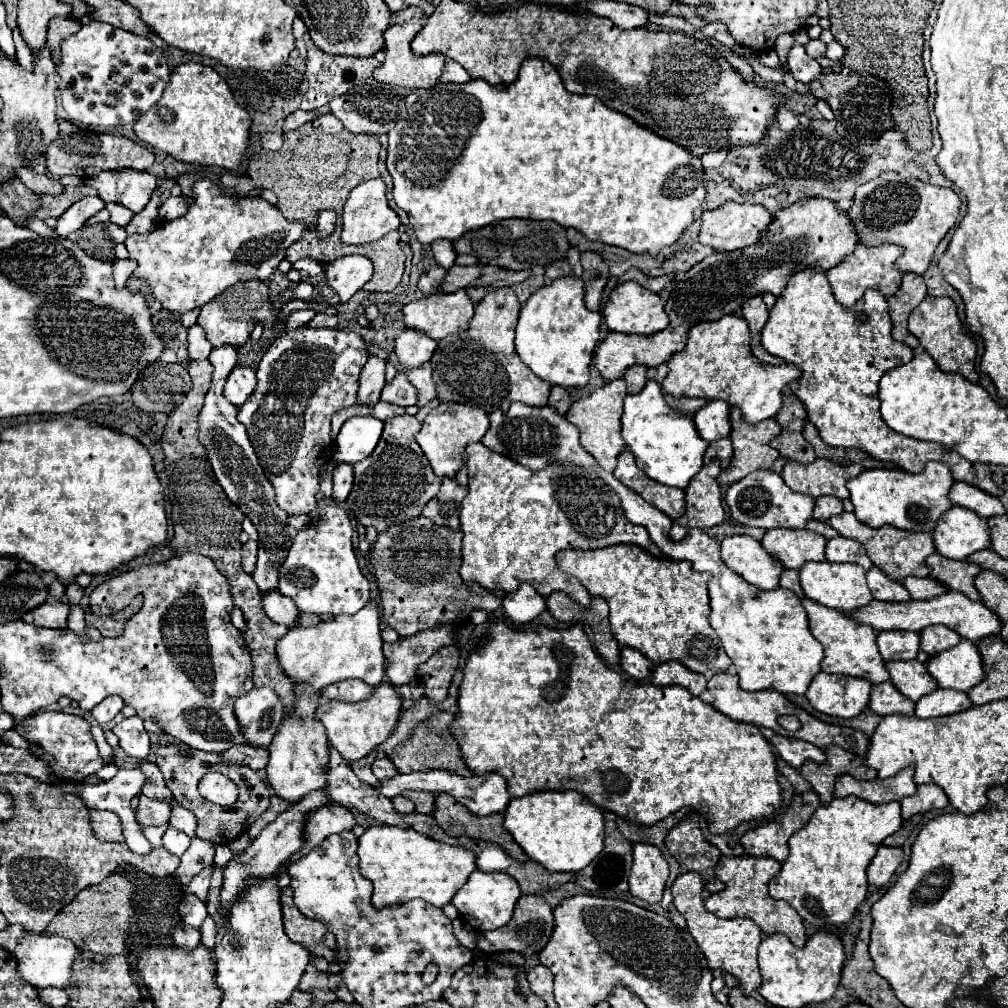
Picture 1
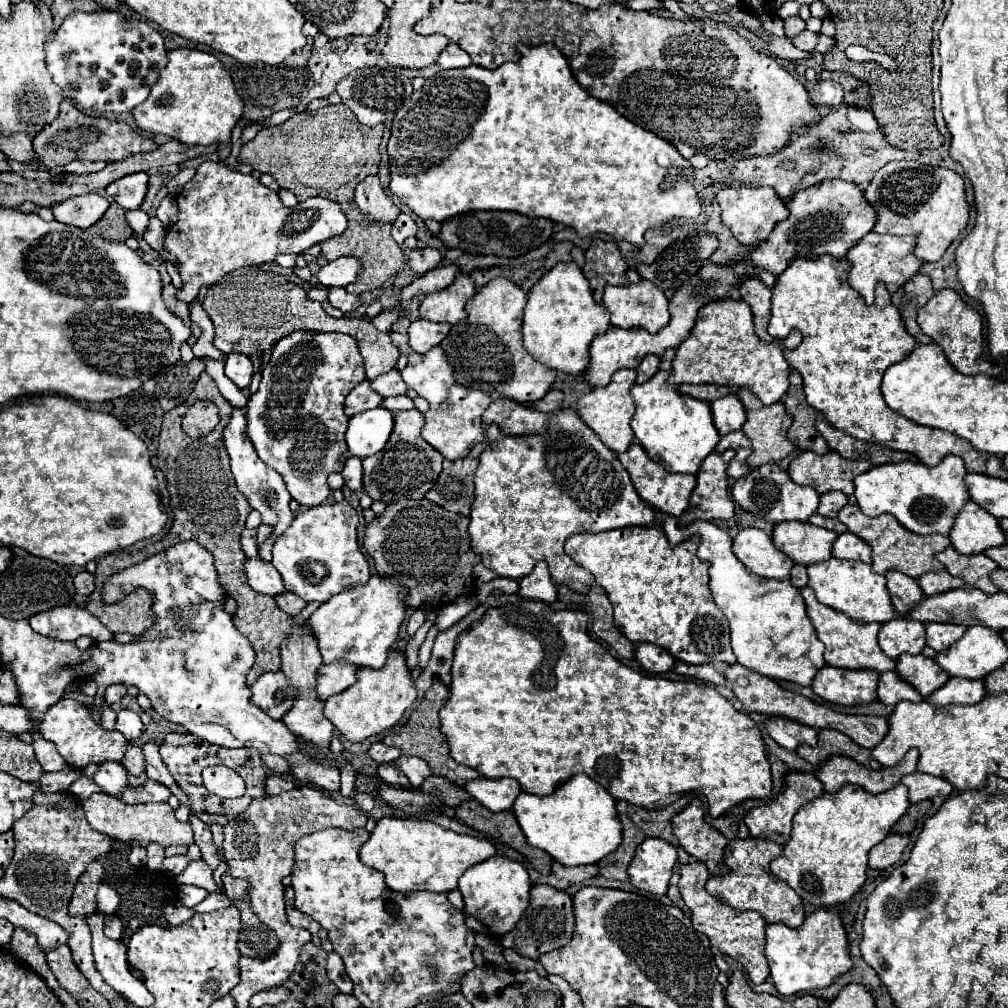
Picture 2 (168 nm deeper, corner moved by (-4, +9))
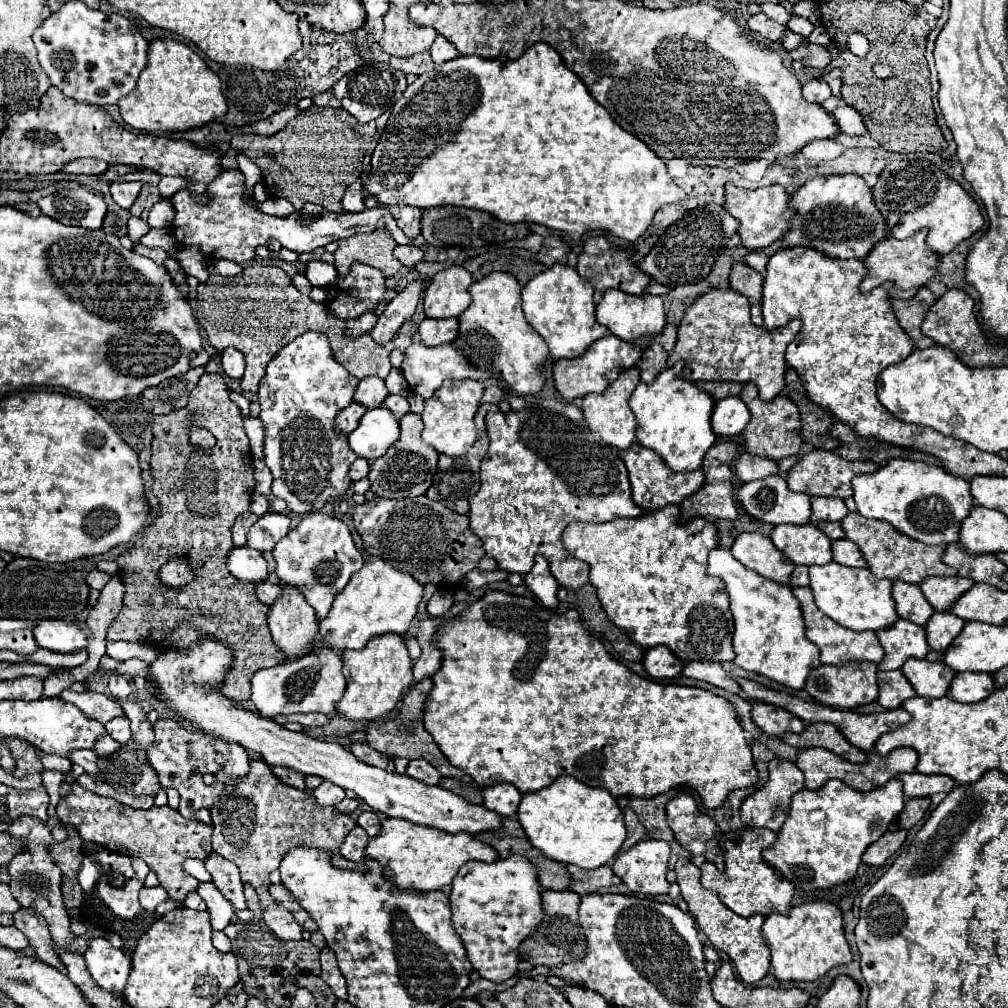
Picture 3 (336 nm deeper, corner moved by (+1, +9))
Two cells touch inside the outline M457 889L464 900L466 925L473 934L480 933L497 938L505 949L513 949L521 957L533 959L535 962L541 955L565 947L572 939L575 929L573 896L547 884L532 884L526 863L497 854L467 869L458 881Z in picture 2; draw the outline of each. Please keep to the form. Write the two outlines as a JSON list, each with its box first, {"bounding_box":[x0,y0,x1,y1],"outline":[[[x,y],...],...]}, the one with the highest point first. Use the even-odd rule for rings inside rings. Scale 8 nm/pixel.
[{"bounding_box":[457,854,533,939],"outline":[[[497,854],[470,867],[460,877],[457,888],[464,900],[463,914],[467,927],[473,934],[480,933],[497,939],[511,933],[528,908],[531,887],[533,884],[529,877],[528,865],[509,859],[505,855]]]},{"bounding_box":[499,884,575,962],"outline":[[[533,884],[530,890],[530,901],[525,913],[522,914],[516,929],[499,938],[499,943],[505,949],[513,949],[524,958],[533,959],[534,962],[556,949],[568,945],[575,929],[575,906],[573,896],[547,884]]]}]

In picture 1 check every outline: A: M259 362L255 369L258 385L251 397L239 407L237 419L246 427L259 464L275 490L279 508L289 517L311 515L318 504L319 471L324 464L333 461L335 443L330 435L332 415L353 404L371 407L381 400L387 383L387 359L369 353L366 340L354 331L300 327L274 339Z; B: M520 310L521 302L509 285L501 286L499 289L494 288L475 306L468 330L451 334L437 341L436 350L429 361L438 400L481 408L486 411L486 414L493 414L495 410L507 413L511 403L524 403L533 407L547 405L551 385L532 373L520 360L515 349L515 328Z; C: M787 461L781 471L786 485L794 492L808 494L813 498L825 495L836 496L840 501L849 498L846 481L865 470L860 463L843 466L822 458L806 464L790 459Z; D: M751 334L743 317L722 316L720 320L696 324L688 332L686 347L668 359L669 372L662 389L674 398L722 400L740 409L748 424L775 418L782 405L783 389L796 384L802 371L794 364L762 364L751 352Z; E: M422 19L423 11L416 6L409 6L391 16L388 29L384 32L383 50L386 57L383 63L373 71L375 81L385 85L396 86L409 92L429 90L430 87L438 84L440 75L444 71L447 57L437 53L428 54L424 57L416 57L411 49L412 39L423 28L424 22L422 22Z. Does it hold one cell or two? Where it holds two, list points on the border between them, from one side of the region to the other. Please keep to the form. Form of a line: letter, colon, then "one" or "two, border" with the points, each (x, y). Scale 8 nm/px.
A: two, border (369, 353), (359, 374), (356, 392), (357, 403)
B: one
C: one
D: one
E: one

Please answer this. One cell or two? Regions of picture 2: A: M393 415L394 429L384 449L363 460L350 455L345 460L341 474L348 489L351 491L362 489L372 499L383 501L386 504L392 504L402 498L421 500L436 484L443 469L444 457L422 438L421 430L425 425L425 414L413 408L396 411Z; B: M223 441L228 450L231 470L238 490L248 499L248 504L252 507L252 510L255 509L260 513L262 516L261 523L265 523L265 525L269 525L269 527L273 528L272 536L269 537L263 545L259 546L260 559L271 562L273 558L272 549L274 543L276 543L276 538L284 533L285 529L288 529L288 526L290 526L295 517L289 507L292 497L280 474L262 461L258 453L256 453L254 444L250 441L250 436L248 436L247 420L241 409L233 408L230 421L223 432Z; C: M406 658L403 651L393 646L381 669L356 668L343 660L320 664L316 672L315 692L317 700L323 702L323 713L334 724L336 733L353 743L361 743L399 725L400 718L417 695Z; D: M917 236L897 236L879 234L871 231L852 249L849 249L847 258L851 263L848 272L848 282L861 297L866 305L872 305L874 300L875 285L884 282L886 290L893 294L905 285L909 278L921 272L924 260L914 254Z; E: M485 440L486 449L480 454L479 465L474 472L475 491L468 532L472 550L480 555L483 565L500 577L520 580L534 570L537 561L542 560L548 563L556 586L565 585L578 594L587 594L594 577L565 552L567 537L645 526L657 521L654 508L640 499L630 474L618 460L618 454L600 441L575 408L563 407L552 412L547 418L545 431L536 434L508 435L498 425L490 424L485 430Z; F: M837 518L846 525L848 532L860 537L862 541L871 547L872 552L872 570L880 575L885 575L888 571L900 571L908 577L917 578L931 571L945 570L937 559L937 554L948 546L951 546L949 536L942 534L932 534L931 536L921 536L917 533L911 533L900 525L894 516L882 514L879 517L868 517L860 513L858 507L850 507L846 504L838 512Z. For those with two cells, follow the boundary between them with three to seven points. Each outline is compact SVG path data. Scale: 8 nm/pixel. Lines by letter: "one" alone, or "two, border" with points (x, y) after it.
A: two, border (363, 460), (362, 475), (363, 489)
B: one
C: two, border (357, 668), (355, 671), (355, 681), (341, 692), (329, 696), (323, 702)
D: one
E: one
F: one

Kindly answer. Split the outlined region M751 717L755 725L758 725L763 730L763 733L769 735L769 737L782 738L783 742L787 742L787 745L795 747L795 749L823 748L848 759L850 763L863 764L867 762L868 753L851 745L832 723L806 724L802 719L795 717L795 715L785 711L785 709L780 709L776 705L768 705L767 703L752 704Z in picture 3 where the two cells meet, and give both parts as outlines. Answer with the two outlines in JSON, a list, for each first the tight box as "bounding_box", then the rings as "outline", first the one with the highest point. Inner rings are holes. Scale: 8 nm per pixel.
[{"bounding_box":[751,703,806,738],"outline":[[[767,703],[752,704],[751,717],[755,725],[769,737],[782,738],[785,733],[799,734],[806,729],[806,723],[802,719]]]},{"bounding_box":[782,723,868,764],"outline":[[[832,723],[806,724],[806,729],[802,733],[785,733],[782,741],[798,750],[808,748],[828,749],[828,751],[832,751],[832,753],[836,753],[855,764],[863,764],[867,762],[868,758],[868,753],[851,745]]]}]

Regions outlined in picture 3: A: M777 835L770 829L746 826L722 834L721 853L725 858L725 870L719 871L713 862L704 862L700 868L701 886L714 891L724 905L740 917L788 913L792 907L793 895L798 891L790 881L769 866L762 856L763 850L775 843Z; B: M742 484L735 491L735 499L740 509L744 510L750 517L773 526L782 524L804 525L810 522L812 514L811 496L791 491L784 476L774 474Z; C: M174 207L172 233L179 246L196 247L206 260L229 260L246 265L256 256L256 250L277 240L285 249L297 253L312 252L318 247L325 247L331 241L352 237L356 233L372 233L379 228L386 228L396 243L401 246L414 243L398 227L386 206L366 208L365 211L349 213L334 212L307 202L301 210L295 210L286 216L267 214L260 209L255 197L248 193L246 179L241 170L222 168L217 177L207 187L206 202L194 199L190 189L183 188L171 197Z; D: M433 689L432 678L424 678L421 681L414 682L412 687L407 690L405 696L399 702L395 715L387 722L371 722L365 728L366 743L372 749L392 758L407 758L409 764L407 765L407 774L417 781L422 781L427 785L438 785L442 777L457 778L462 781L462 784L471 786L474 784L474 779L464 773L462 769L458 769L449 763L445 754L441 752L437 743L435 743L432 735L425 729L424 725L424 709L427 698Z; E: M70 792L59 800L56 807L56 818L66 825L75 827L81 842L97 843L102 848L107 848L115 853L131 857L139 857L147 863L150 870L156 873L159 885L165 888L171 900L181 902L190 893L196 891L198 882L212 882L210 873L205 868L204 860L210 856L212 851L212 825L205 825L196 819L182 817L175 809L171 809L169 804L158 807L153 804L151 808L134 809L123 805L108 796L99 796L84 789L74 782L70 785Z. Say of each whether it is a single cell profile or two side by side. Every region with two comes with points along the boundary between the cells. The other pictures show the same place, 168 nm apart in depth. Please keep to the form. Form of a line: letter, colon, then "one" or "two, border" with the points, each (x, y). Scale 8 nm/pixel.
A: one
B: one
C: one
D: two, border (410, 760), (412, 758), (425, 759), (442, 776)
E: two, border (203, 860), (196, 857), (187, 857), (180, 863), (180, 866), (198, 881)

